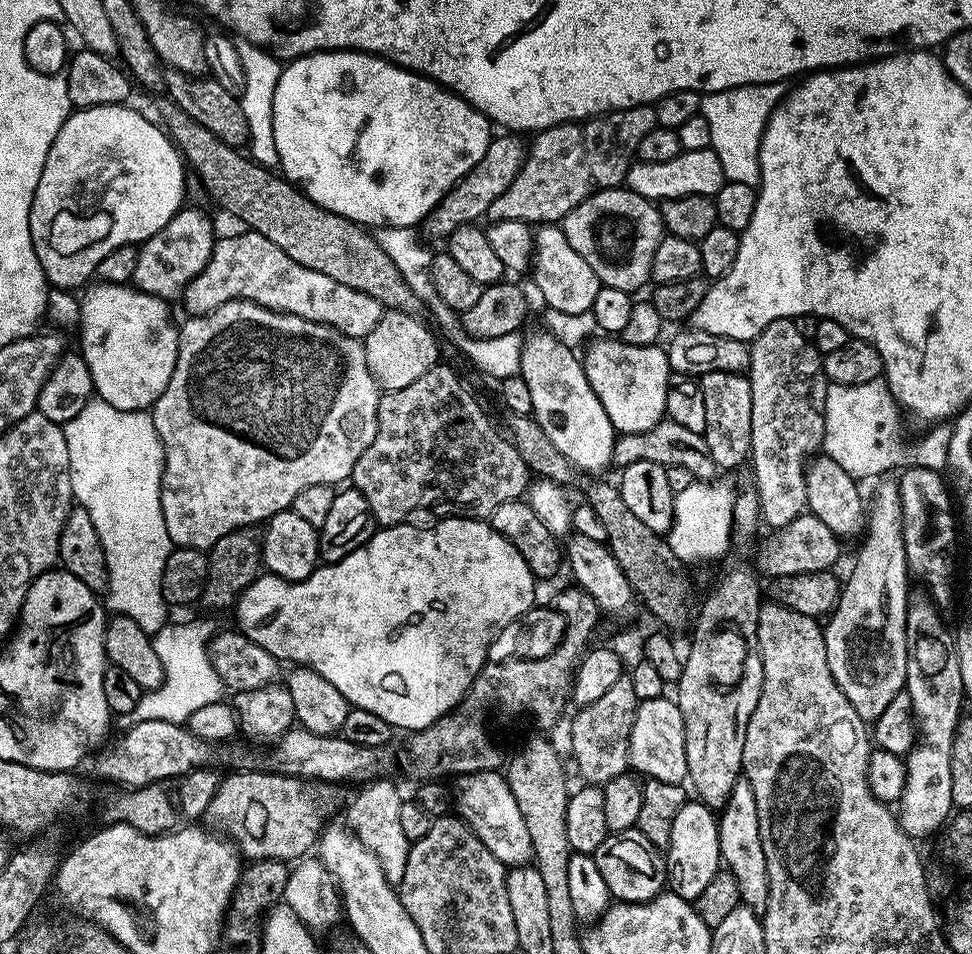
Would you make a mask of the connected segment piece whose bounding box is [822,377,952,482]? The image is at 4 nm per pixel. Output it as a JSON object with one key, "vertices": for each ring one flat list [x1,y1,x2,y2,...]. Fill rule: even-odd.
{"vertices":[[883,377,858,386,846,386,842,383,829,383,824,407,823,453,836,460,838,466,854,477,858,482,864,478,885,475,886,470,902,470,914,463,917,467,932,467,941,471,948,463,949,444,952,429,946,424,936,424,931,428,916,452,906,450,900,434,899,404]]}

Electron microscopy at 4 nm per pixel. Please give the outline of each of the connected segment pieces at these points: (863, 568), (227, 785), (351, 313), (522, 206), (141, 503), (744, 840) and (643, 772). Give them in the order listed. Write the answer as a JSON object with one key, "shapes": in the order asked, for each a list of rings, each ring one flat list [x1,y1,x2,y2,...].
{"shapes":[[[881,479,879,481,881,484,877,486,872,500,870,496,870,503,866,508,866,533,868,532,868,537,865,538,864,545,861,546,860,553,856,556,856,565,853,566,852,573,849,574,848,580,846,576,846,579,843,581,840,599,836,601,836,607,832,609,826,623,823,625,824,641,826,642,826,662,830,662,830,674,834,674,834,682,838,682,842,694,846,694,846,698,850,698,850,706,854,706,854,710,858,710,860,719,865,722,875,722,882,714,882,710,886,710,886,706,890,706,894,694,904,691,906,662,908,661,906,618,908,617,908,605,910,603,910,587,908,588,910,573,908,571,908,559,906,558,906,546,904,545,904,519,902,518,902,506,900,505,900,485,895,479,888,479]],[[232,770,221,779,203,819,209,829,231,840,241,857,249,861,296,862,317,847,327,816,336,808,335,790,331,783,309,782,297,776]],[[241,231,237,236,221,235,202,274,186,286,182,303,188,316,210,314,210,310,218,310,218,306,231,300,249,300,263,308,329,324,342,334,363,338,384,315,385,307,370,294,342,286,326,274,299,265,260,233]],[[651,104,623,108,617,112,606,112,603,116,593,116,591,120,559,124,553,128,543,128,531,137,530,147,527,149,524,165,518,170,518,178,506,186,505,192,490,206,487,214,489,221,498,222,526,222,533,226,556,224,563,221,574,206,578,206,587,196,594,195,607,188,621,187,628,179,628,169,636,160,636,147,642,142,651,128,657,127,656,109]],[[99,398,88,400,86,406,82,406,82,411,75,418,70,418,70,422,66,422,62,427,66,438,66,450,70,454,70,482,75,503,80,506,104,504,102,539,108,567,107,611,118,616,134,618,134,622,138,622,142,630,153,634,154,652,163,668,163,683,157,688,145,691,134,710,120,718,121,723,125,727,144,721,185,725,190,715,199,707,208,706,223,697,224,685,210,660,209,643,218,630,212,621,178,622,163,626,170,608,162,598,162,570,166,570,166,558,172,553,174,545,170,534,166,534,166,518,162,518,160,483,164,473,164,447,158,438,158,430,147,411,118,410,110,406,110,402]],[[740,778,724,807,719,809,718,838,720,839,720,858,723,867,734,874,738,881,738,894,743,907,763,910,768,906,768,875,766,856,762,854,762,834,758,830,758,802,750,782]],[[663,695,639,701,633,728,630,730,628,763,641,777,649,780,671,784,684,784,688,780,686,734,682,710,675,699]]]}

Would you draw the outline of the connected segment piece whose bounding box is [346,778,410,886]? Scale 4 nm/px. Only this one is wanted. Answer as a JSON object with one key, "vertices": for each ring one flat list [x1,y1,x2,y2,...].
{"vertices":[[373,779,360,788,364,789,353,798,352,805,348,808,346,824,351,828,353,834,378,858,390,883,398,886,402,882,402,874,406,874,406,858,410,842,406,838,406,834,402,834,402,826,398,819,401,793,396,793,396,788,390,781,382,779]]}

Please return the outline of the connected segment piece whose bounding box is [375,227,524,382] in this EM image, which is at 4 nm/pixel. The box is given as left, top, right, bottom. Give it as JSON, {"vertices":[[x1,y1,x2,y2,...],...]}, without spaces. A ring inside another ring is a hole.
{"vertices":[[388,227,381,228,379,231,375,233,375,238,377,242,380,244,382,250,386,252,390,256,390,258,395,262,396,268,398,268,399,272,401,272,404,280,406,280,408,286,410,286,411,290,414,291,414,294,422,300,425,309,431,312,435,322,438,324,437,329,445,336,482,372,486,375,494,378,495,381,502,381,506,377,512,377,517,375,523,364,521,362,521,346,523,344,523,337,517,332,511,332,510,334,502,334,498,335,496,338,486,338,486,339,478,339,473,336,469,336,469,334,465,331,465,329,461,326,461,322,459,317,455,312,450,310,450,306,446,305,446,302,443,301,441,297,439,297,438,290,434,287,433,279,430,278,430,266,432,265,432,257,433,251,428,250,424,245,420,244,421,237,416,236,417,229,415,227]]}

